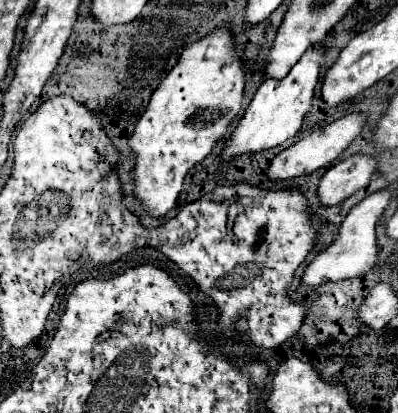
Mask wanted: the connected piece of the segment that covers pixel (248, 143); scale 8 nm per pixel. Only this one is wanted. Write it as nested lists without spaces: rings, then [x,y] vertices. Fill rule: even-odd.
[[[314,43],[306,49],[302,59],[290,69],[290,73],[286,77],[268,79],[262,83],[262,87],[256,91],[252,103],[248,105],[244,117],[240,119],[238,127],[226,141],[226,149],[222,151],[224,165],[230,157],[276,147],[276,145],[292,139],[302,129],[304,117],[312,109],[312,103],[314,103],[314,89],[318,85],[320,69],[326,59],[326,53],[328,53],[328,49],[322,43]]]

